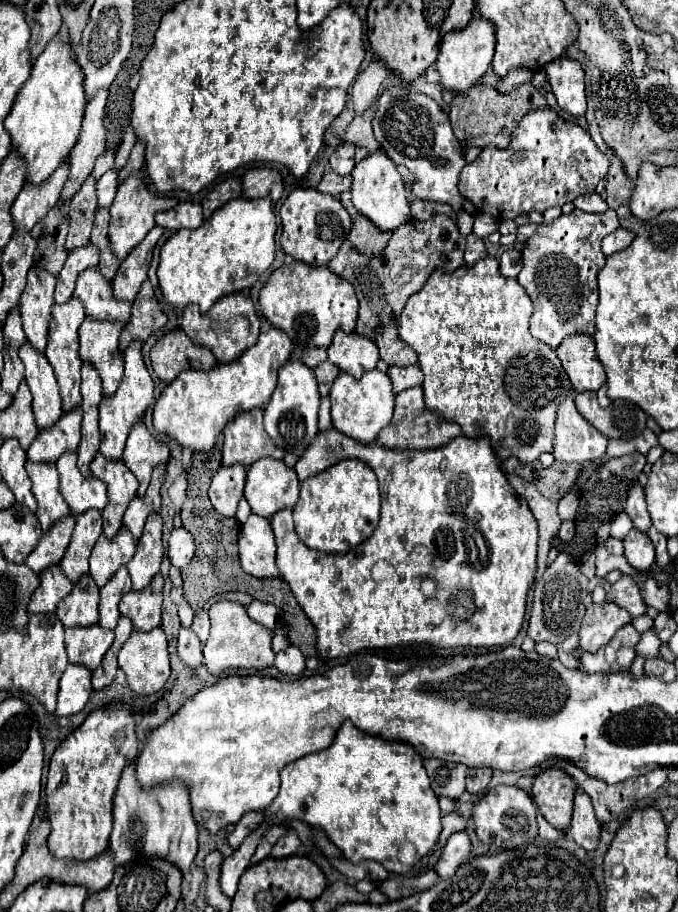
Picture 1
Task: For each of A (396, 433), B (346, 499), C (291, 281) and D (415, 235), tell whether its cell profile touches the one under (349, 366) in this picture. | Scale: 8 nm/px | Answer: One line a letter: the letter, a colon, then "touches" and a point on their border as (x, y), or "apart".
A: apart
B: apart
C: touches (339, 330)
D: touches (371, 339)

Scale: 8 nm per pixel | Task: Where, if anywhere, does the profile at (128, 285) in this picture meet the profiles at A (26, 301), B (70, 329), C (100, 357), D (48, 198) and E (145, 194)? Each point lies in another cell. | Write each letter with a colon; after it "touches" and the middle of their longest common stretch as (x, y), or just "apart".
A: apart
B: apart
C: apart
D: apart
E: touches (138, 243)

